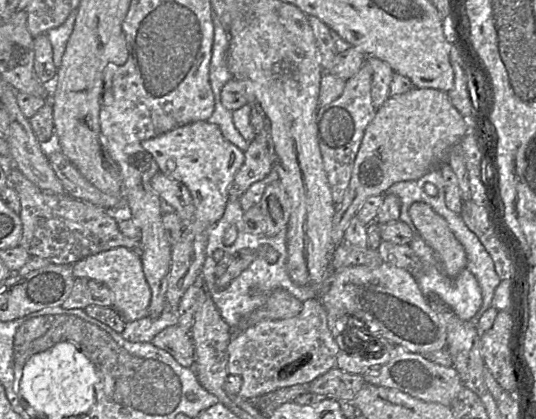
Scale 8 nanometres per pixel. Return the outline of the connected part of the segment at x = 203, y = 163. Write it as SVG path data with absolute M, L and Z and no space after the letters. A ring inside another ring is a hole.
M208 121L173 128L142 141L141 146L153 156L161 174L188 188L195 207L193 218L182 221L184 228L180 240L171 247L165 302L166 308L175 310L184 292L201 278L208 231L225 211L229 201L228 190L244 162L244 151L227 141L219 127Z

